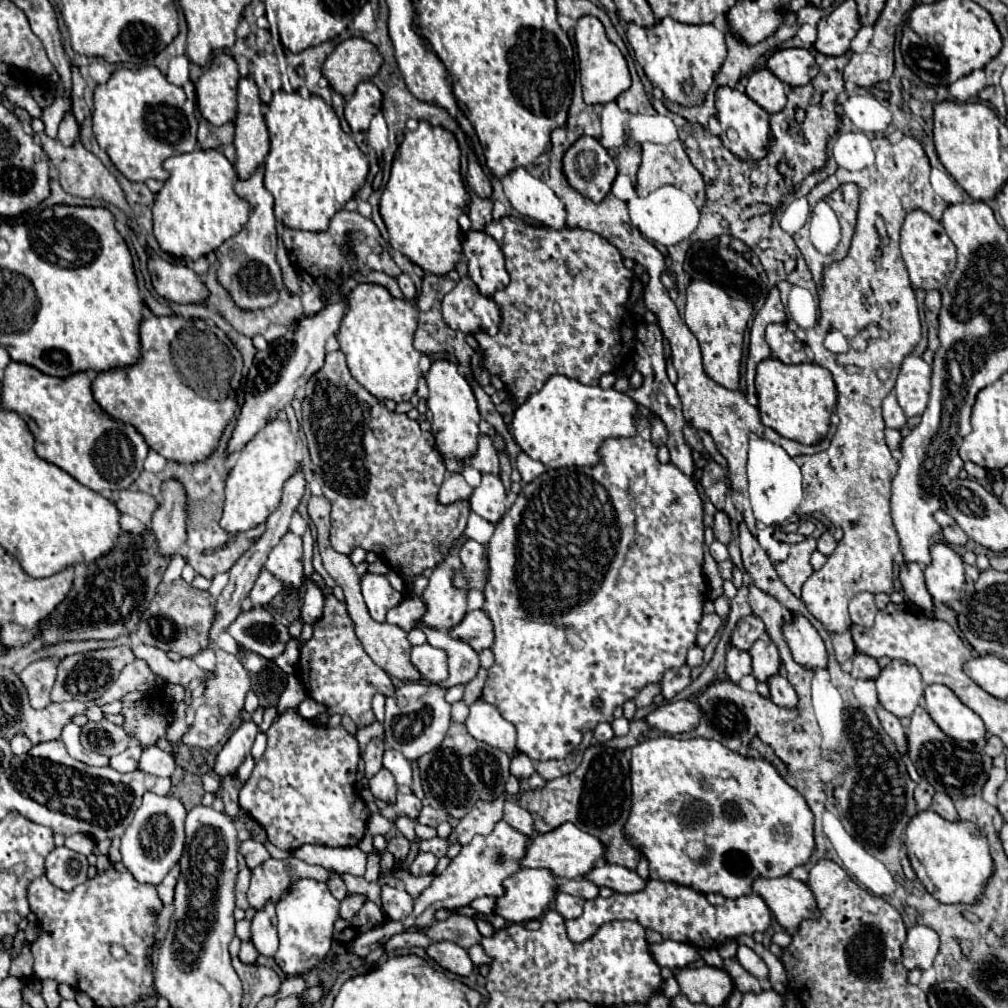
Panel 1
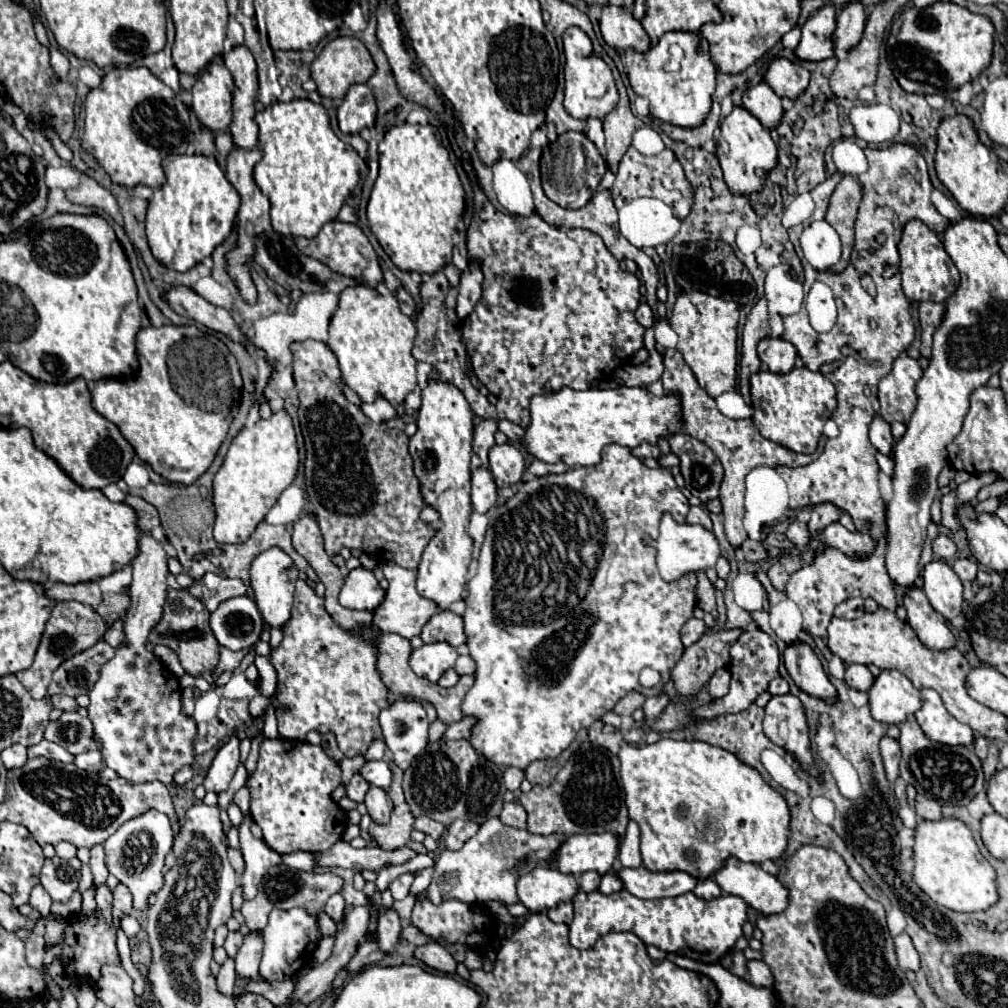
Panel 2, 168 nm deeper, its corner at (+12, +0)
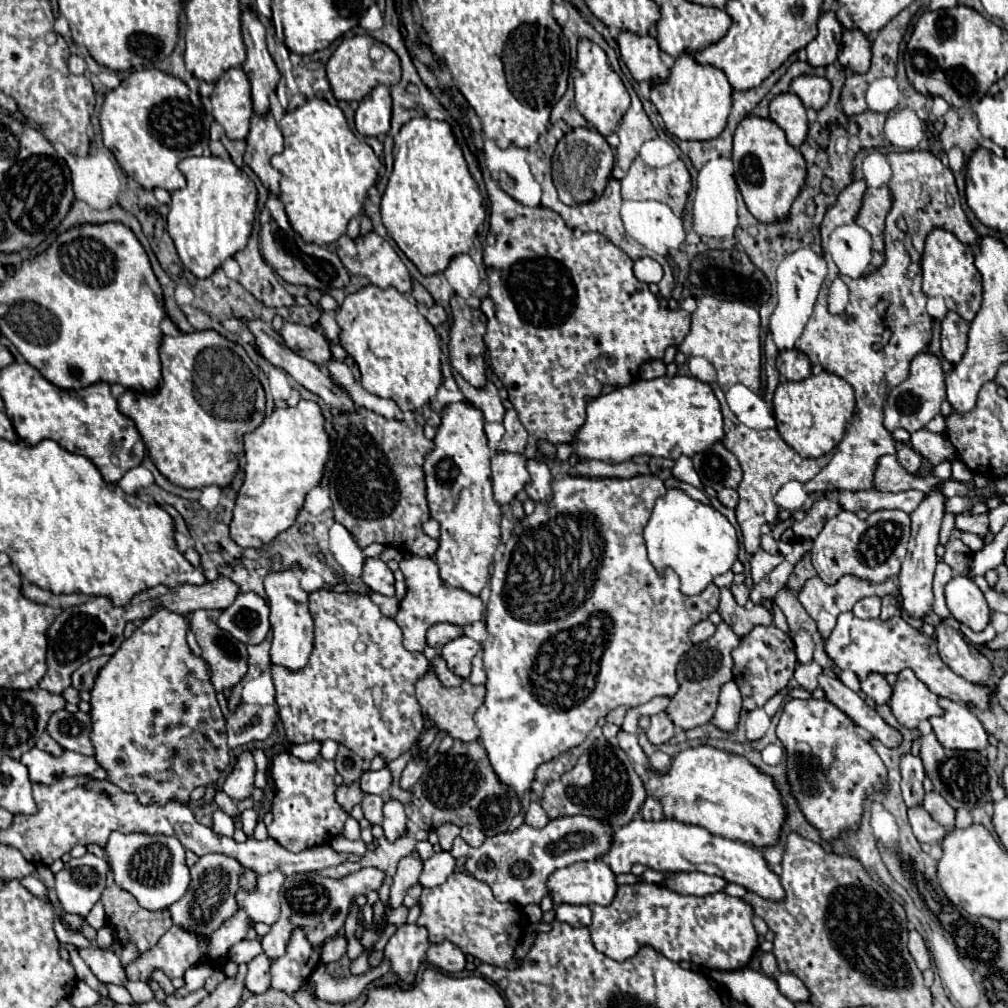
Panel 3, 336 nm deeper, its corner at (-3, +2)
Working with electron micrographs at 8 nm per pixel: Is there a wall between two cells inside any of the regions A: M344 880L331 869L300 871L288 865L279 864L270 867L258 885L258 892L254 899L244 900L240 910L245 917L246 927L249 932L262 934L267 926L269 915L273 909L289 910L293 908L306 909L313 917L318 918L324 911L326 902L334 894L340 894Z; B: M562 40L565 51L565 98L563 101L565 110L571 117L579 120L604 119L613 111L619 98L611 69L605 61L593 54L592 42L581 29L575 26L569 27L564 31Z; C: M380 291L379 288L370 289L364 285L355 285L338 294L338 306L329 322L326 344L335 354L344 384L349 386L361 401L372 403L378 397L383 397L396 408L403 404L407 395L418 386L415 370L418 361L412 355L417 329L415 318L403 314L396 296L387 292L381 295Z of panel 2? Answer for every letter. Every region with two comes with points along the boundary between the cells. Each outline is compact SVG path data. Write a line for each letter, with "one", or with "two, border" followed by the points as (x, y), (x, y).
A: one
B: one
C: one

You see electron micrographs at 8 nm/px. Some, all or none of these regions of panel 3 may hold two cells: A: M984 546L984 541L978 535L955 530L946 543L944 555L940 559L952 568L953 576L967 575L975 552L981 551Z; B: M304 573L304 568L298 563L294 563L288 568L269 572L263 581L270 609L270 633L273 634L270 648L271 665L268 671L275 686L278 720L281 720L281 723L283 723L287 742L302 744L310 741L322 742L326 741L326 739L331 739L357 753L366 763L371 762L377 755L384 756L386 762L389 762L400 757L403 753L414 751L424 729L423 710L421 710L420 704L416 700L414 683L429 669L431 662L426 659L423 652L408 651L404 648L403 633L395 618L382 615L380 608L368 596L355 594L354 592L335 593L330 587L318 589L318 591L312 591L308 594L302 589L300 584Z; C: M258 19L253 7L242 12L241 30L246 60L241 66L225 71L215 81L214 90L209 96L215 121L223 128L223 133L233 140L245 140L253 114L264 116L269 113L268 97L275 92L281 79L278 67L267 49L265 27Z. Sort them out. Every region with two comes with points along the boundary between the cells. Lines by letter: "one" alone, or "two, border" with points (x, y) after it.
A: two, border (954, 532), (964, 543), (974, 552)
B: two, border (309, 594), (308, 610), (313, 622), (313, 640), (307, 661), (296, 669), (271, 663)
C: two, border (241, 65), (249, 80), (254, 113)

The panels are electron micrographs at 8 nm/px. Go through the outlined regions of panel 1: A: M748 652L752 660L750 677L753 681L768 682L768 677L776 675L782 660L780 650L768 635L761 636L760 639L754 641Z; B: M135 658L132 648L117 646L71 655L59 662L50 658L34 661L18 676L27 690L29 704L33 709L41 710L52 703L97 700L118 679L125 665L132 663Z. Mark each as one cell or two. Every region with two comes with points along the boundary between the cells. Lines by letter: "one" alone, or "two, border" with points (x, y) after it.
A: one
B: two, border (56, 661), (56, 675), (49, 692), (49, 699), (52, 702)

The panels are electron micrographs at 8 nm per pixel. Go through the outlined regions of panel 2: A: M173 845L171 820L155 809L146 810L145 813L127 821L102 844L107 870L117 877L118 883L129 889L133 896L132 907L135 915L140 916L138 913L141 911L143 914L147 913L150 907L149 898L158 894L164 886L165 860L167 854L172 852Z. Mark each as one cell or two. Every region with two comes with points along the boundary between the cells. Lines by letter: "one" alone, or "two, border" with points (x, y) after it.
A: one

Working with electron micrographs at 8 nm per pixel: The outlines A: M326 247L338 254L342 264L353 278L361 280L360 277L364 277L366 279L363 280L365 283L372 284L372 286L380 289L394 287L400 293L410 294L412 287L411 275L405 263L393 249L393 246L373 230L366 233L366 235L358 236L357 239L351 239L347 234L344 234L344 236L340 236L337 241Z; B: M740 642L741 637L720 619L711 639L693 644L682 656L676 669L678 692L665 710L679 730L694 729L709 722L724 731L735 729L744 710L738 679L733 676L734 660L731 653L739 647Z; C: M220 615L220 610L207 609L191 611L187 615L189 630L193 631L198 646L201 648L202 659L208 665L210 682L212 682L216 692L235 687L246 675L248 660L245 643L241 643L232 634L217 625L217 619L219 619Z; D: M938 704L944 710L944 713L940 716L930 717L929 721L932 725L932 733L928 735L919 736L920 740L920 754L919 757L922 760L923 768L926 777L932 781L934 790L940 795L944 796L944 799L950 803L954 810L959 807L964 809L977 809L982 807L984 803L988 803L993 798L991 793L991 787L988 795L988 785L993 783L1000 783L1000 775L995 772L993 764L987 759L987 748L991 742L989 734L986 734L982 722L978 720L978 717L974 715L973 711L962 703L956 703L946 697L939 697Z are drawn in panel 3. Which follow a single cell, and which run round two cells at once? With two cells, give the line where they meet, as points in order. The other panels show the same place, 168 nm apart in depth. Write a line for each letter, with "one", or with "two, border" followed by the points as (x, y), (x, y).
A: one
B: two, border (734, 678), (730, 679), (718, 691), (717, 703), (711, 716), (711, 721)
C: one
D: two, border (934, 732), (937, 740), (947, 748), (962, 750), (985, 749)

